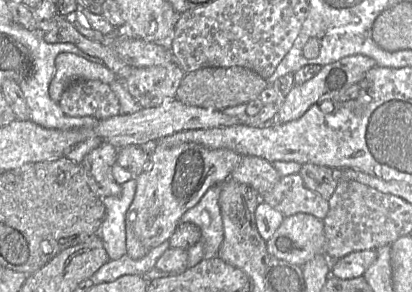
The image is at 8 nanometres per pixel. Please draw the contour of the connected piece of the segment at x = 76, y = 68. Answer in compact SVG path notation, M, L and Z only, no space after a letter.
M61 53L55 60L55 71L49 85L49 96L59 102L64 90L77 80L99 80L109 84L117 76L103 63L89 61L72 53Z

